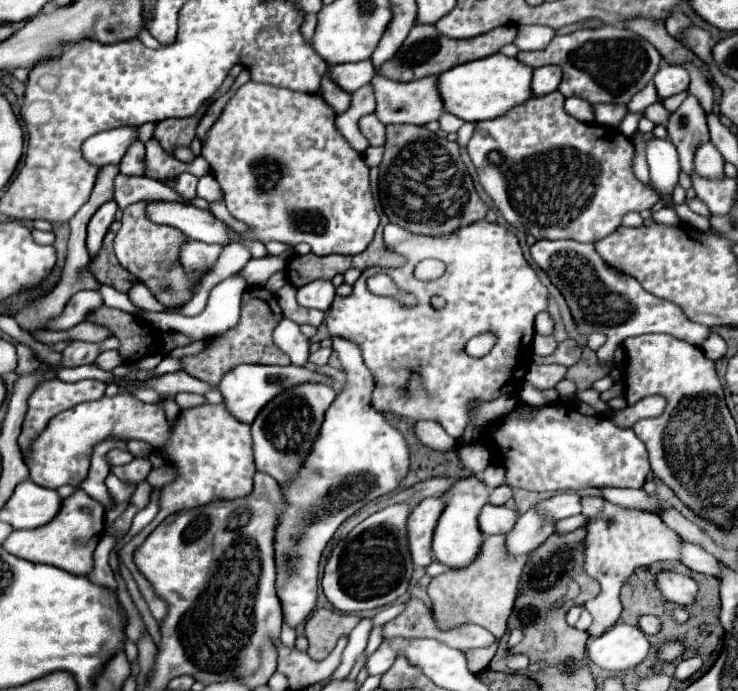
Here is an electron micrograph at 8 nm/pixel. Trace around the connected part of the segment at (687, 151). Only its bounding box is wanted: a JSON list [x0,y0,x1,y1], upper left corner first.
[667,96,709,176]

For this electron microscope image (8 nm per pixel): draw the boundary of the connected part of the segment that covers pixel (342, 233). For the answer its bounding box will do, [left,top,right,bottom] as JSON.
[201,82,379,256]

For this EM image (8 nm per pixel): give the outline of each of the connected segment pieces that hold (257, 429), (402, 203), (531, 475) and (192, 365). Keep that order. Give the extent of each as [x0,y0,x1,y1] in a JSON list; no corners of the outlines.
[[251,384,337,484],[379,126,487,236],[495,404,649,492],[181,290,289,386]]

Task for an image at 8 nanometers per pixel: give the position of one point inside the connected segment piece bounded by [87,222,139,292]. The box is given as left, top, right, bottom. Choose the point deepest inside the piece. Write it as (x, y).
(104, 266)

